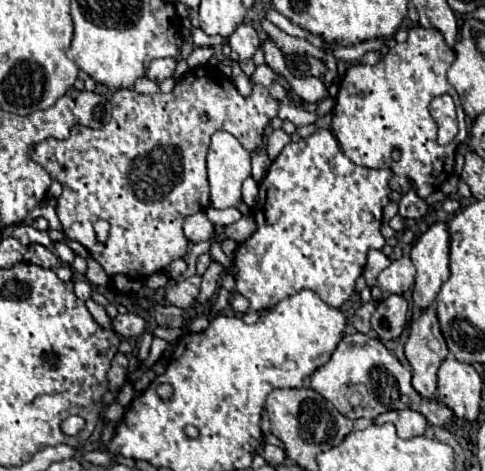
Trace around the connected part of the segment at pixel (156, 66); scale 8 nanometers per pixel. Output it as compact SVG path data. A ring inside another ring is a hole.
M158 58L158 60L152 60L150 66L148 66L146 76L160 84L162 80L166 80L166 78L170 78L174 74L176 64L178 64L176 58Z

